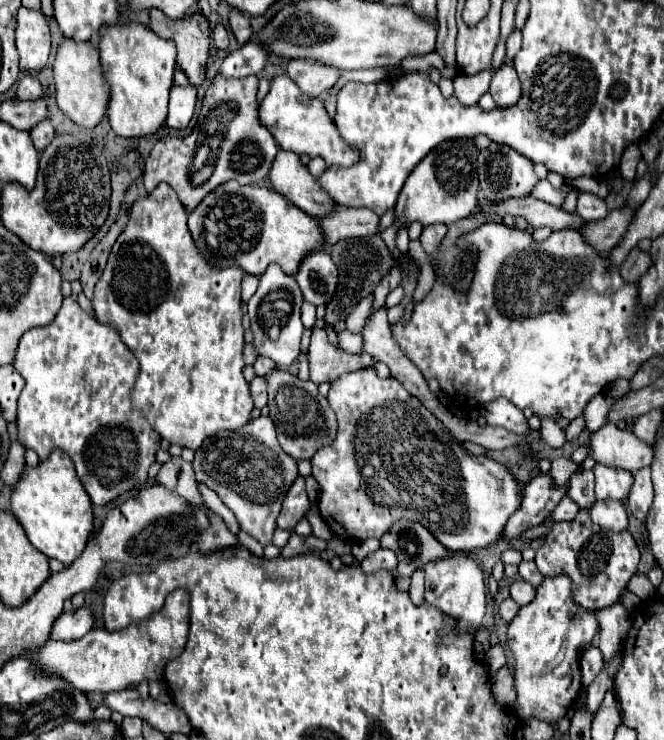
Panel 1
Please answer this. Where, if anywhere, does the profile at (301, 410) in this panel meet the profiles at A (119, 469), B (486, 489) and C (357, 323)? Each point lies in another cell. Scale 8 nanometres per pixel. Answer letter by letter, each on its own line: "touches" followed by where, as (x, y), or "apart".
A: apart
B: touches (336, 428)
C: apart

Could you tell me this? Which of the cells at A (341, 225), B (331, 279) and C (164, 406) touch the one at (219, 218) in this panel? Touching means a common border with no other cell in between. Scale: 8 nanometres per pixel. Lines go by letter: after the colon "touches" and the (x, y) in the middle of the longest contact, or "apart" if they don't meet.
A: touches (322, 233)
B: touches (307, 256)
C: touches (203, 256)

